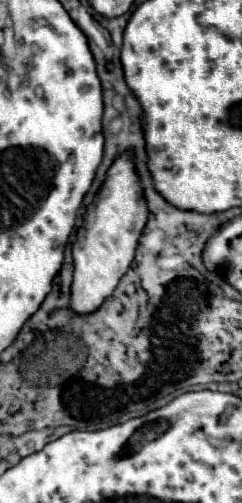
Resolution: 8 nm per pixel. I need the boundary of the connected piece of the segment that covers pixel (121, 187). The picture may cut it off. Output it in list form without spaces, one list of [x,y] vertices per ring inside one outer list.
[[[123,154],[113,162],[107,172],[107,180],[95,196],[95,202],[87,206],[85,222],[77,232],[77,240],[73,246],[75,274],[71,284],[71,310],[75,314],[91,314],[95,312],[105,298],[113,294],[121,276],[133,262],[137,240],[145,228],[147,220],[147,204],[141,196],[141,182],[137,180],[135,166],[129,154]]]

